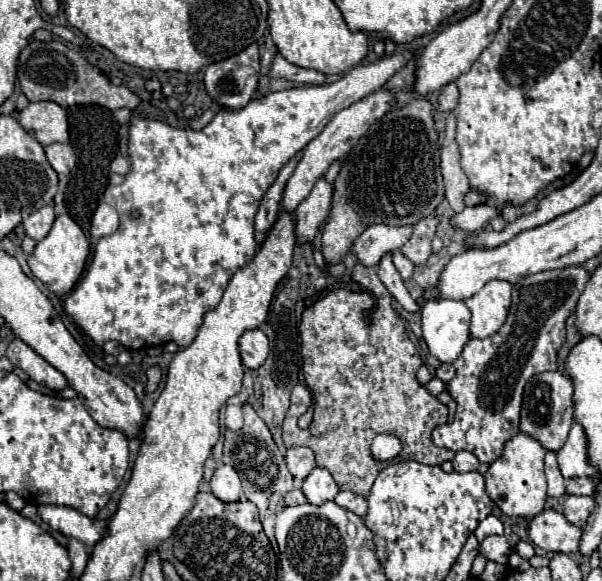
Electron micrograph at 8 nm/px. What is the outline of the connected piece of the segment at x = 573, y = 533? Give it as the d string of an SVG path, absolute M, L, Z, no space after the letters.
M545 509L543 513L535 515L529 525L531 541L553 553L575 553L579 551L581 529L569 523L561 513L553 509Z

